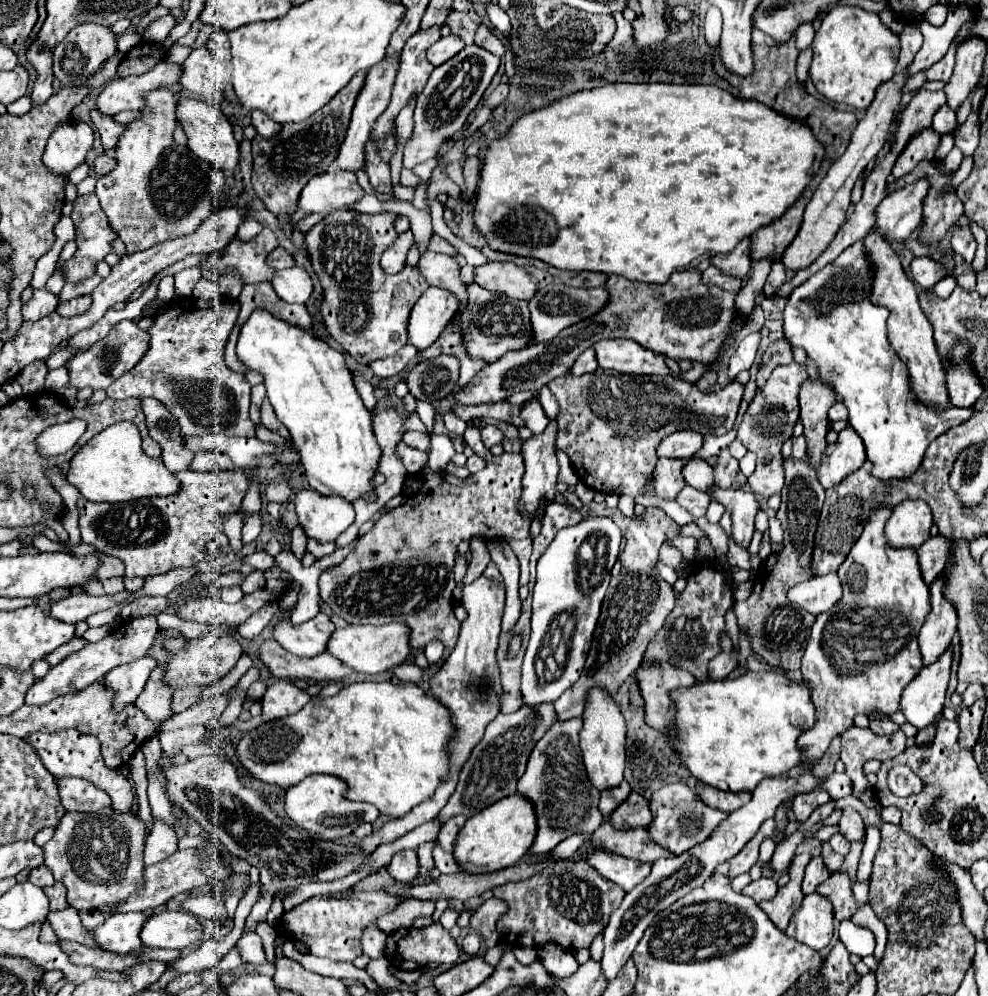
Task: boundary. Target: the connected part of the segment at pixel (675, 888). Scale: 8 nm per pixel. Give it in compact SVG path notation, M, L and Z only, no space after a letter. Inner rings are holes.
M834 772L830 778L826 778L826 782L820 782L814 774L802 774L796 780L790 780L786 776L782 778L766 778L762 780L762 784L758 784L752 792L752 800L748 804L744 804L742 808L734 810L728 814L726 820L722 820L722 824L718 824L718 828L710 834L710 838L706 838L702 844L696 844L690 852L682 852L678 856L670 856L670 858L660 858L654 862L650 876L638 884L634 890L630 890L626 894L626 898L622 900L620 908L612 912L608 926L604 928L604 956L602 956L602 970L604 976L608 980L612 980L618 970L626 964L626 960L632 956L638 940L642 938L644 930L650 926L650 922L654 920L654 916L662 910L666 910L670 904L674 904L678 898L686 896L690 890L702 886L716 870L718 864L726 862L728 858L732 858L734 854L738 854L744 844L758 832L760 824L766 818L772 818L778 804L794 794L802 794L802 792L810 792L814 788L822 786L832 798L844 798L848 794L852 794L852 780L846 774L838 774Z

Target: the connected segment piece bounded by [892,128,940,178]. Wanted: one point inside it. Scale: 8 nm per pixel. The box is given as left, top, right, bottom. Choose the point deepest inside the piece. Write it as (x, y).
(922, 145)

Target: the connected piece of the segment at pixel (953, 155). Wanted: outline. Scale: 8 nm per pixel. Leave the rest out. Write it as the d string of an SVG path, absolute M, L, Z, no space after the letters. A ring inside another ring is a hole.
M954 146L944 160L936 162L936 166L945 174L952 174L959 168L963 159L964 156L961 150Z

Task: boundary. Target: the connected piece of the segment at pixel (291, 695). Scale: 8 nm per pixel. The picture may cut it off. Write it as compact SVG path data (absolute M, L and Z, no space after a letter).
M278 680L272 686L268 686L266 694L262 696L262 716L252 717L249 721L242 722L237 719L233 724L227 726L229 730L237 729L248 732L257 729L268 720L286 718L290 714L296 714L310 696L294 686L290 680Z

